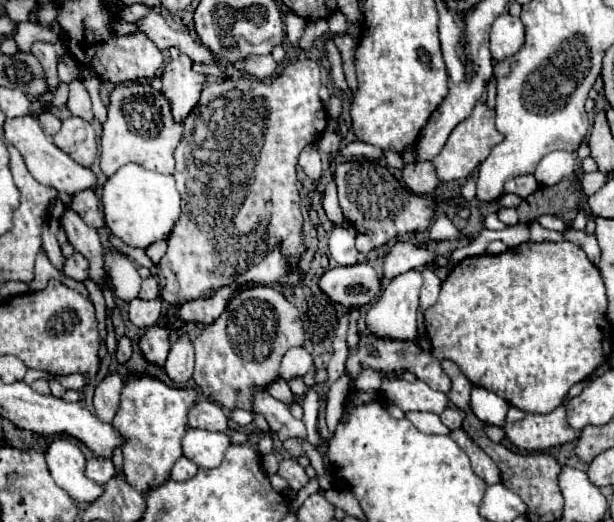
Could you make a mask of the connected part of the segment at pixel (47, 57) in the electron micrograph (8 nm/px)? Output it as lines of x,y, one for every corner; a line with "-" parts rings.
58,40
56,44
50,44
50,42
34,42
32,44
32,54
40,60
40,64
44,66
44,72
46,72
46,80
48,80
48,86
50,86
50,92
40,96
40,102
34,102
30,104
30,112
32,114
38,114
42,112
44,108
44,102
50,102
54,98
54,90
58,88
60,84
60,78
56,74
56,64
60,60
60,56
66,52
66,42
64,40

